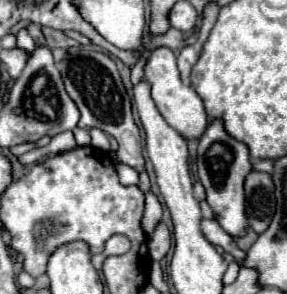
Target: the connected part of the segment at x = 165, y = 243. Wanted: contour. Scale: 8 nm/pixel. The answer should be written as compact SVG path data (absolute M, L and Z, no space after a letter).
M161 221L155 227L155 233L153 233L151 241L149 241L149 257L153 261L161 261L167 255L169 247L171 247L171 233L169 233L167 225Z

